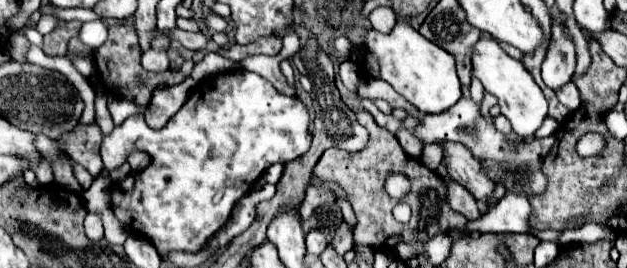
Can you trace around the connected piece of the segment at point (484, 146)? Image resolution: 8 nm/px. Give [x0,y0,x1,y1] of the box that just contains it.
[413,97,553,197]

